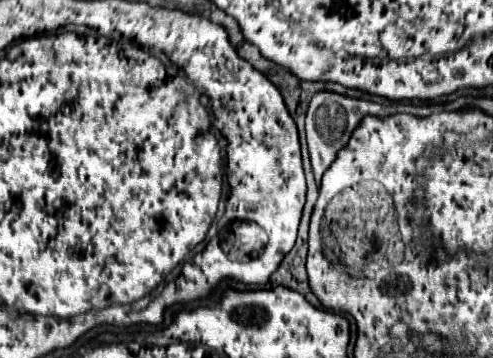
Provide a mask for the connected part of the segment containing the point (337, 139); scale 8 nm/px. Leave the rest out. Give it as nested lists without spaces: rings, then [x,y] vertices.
[[[329,90],[315,92],[315,96],[311,98],[309,108],[307,108],[305,130],[307,130],[309,156],[311,156],[311,166],[313,166],[313,174],[315,174],[317,184],[321,182],[321,176],[327,170],[327,166],[333,162],[337,150],[341,150],[347,144],[345,140],[349,140],[353,128],[361,122],[363,116],[369,116],[375,110],[379,110],[379,102],[371,102],[371,100],[351,100],[351,102],[337,104],[335,102],[335,94],[331,94]]]

